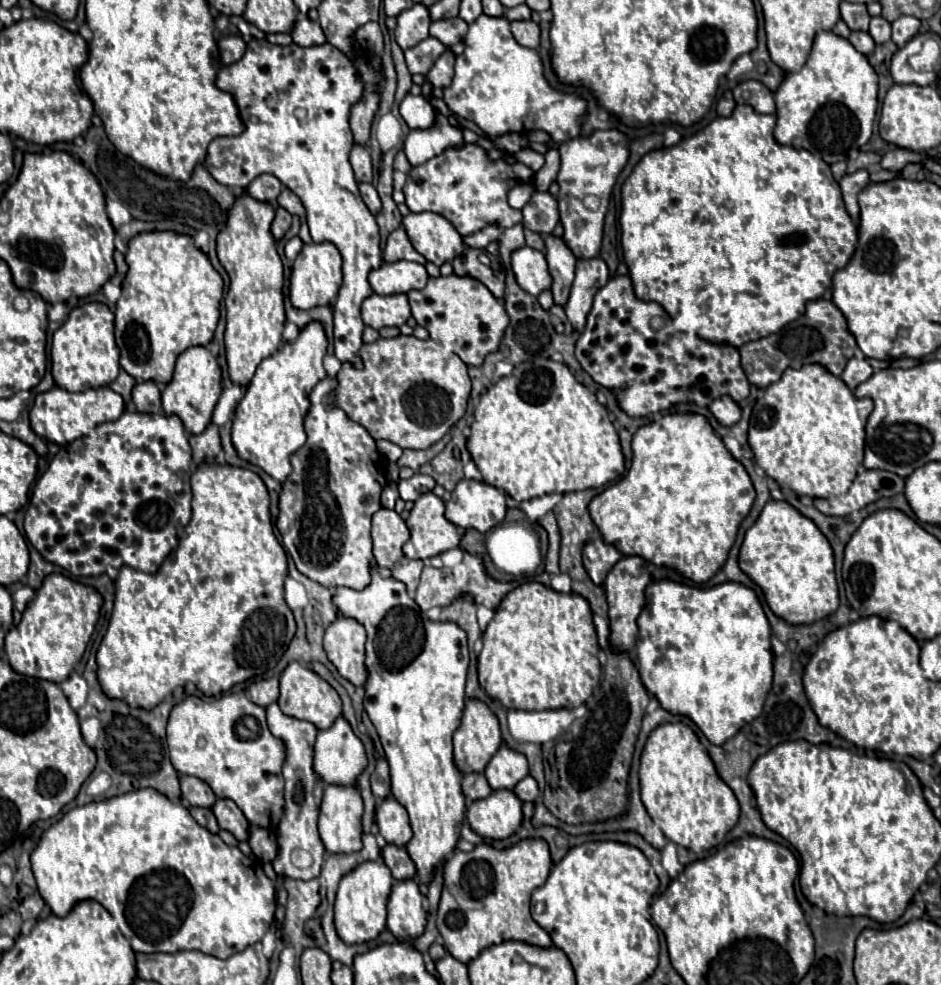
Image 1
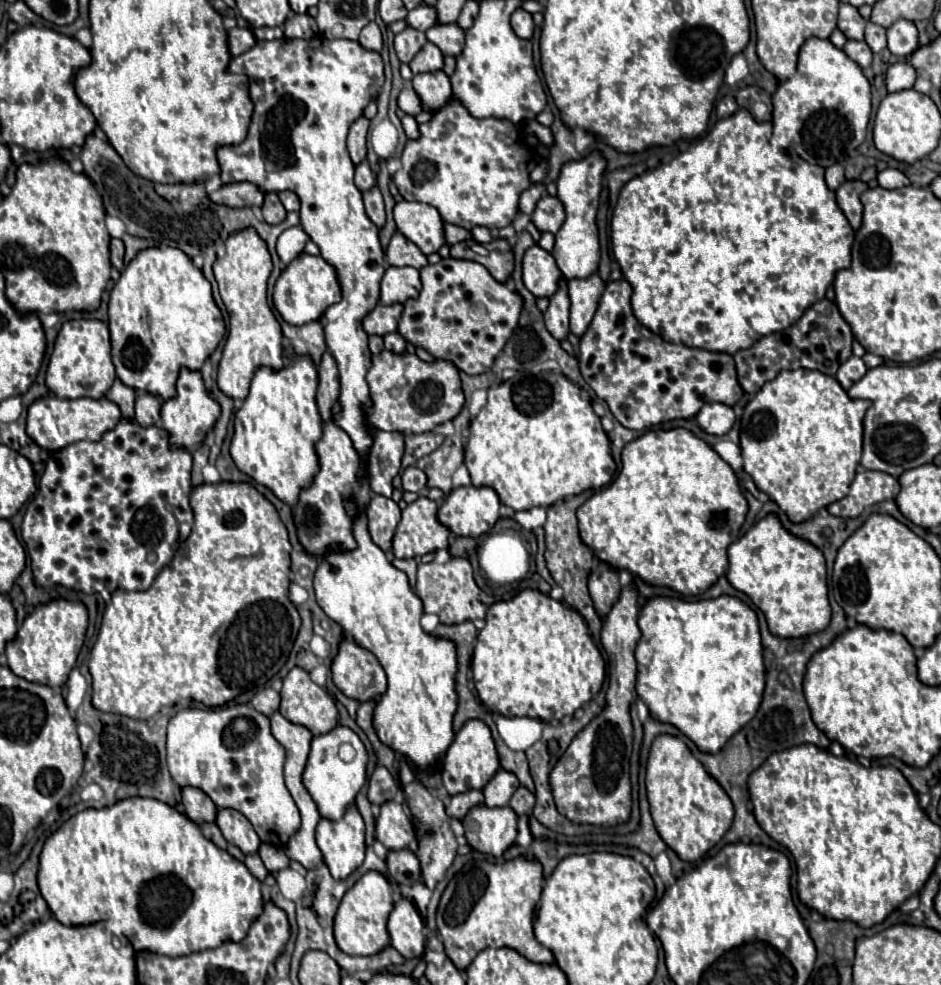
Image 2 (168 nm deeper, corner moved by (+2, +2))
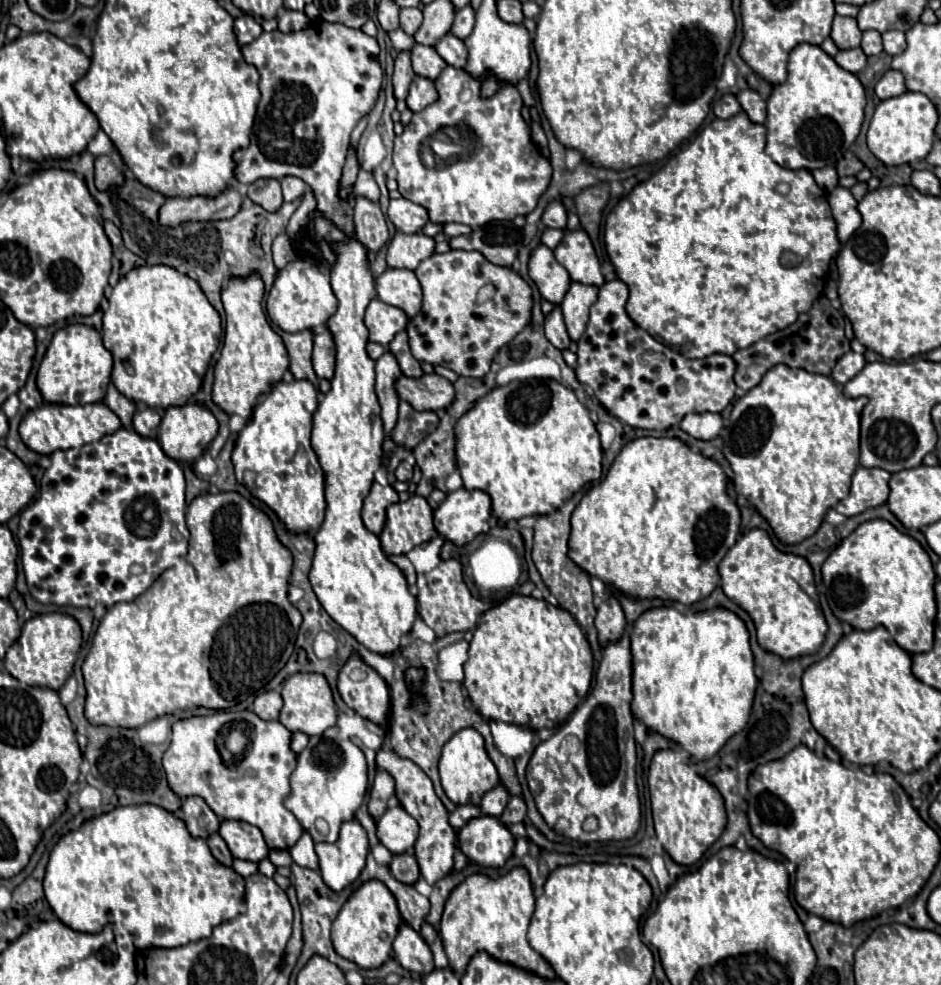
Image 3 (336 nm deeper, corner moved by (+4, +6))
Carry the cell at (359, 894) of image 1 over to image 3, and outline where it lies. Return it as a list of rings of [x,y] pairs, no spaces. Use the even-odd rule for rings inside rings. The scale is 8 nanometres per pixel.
[[[365,881],[357,891],[353,891],[349,901],[345,901],[341,913],[333,921],[333,947],[341,957],[355,961],[359,967],[373,969],[391,957],[391,945],[399,925],[401,913],[389,889],[385,889],[381,881]]]

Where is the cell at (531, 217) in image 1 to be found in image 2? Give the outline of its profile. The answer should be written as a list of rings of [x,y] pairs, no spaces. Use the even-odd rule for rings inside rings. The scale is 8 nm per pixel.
[[[541,197],[535,211],[533,211],[533,223],[539,231],[549,231],[557,233],[559,227],[565,221],[565,211],[563,203],[557,197]]]

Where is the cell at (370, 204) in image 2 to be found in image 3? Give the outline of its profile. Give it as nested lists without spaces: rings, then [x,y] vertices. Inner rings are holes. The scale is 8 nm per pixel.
[[[357,197],[355,203],[355,237],[369,249],[369,261],[375,261],[377,251],[387,243],[387,223],[377,201]]]

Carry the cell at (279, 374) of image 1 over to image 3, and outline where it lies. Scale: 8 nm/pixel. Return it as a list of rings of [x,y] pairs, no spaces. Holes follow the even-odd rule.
[[[309,379],[273,383],[269,391],[259,397],[249,421],[239,431],[239,437],[235,441],[235,449],[231,455],[237,481],[243,483],[259,501],[267,503],[279,515],[285,527],[295,533],[307,533],[311,527],[317,529],[325,513],[325,473],[309,441],[311,419],[315,409],[317,409],[317,389],[313,387]]]

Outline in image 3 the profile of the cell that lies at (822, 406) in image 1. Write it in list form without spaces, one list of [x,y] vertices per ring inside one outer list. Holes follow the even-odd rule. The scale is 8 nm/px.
[[[787,365],[769,369],[761,383],[733,405],[729,437],[723,445],[723,455],[735,473],[731,489],[749,499],[783,543],[799,543],[811,537],[827,509],[835,507],[849,493],[851,475],[859,461],[859,415],[863,407],[865,397],[845,397],[831,377]]]

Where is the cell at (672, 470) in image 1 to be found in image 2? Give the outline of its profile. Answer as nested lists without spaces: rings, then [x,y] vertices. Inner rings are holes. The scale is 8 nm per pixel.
[[[687,429],[647,431],[625,445],[621,463],[619,477],[577,509],[583,545],[615,571],[639,575],[647,585],[669,587],[687,597],[707,591],[727,571],[727,547],[737,539],[747,515],[747,501],[733,469]]]

